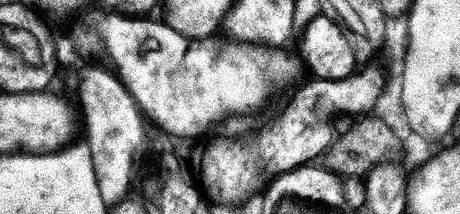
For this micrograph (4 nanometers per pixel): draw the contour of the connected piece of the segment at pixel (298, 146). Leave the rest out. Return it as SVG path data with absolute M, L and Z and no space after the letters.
M375 64L368 65L358 74L345 80L311 80L295 96L295 100L283 112L277 124L273 125L263 140L262 157L265 161L266 173L271 176L290 173L294 169L318 161L332 146L335 133L325 122L335 117L345 108L358 108L361 114L374 111L385 95L386 73Z

